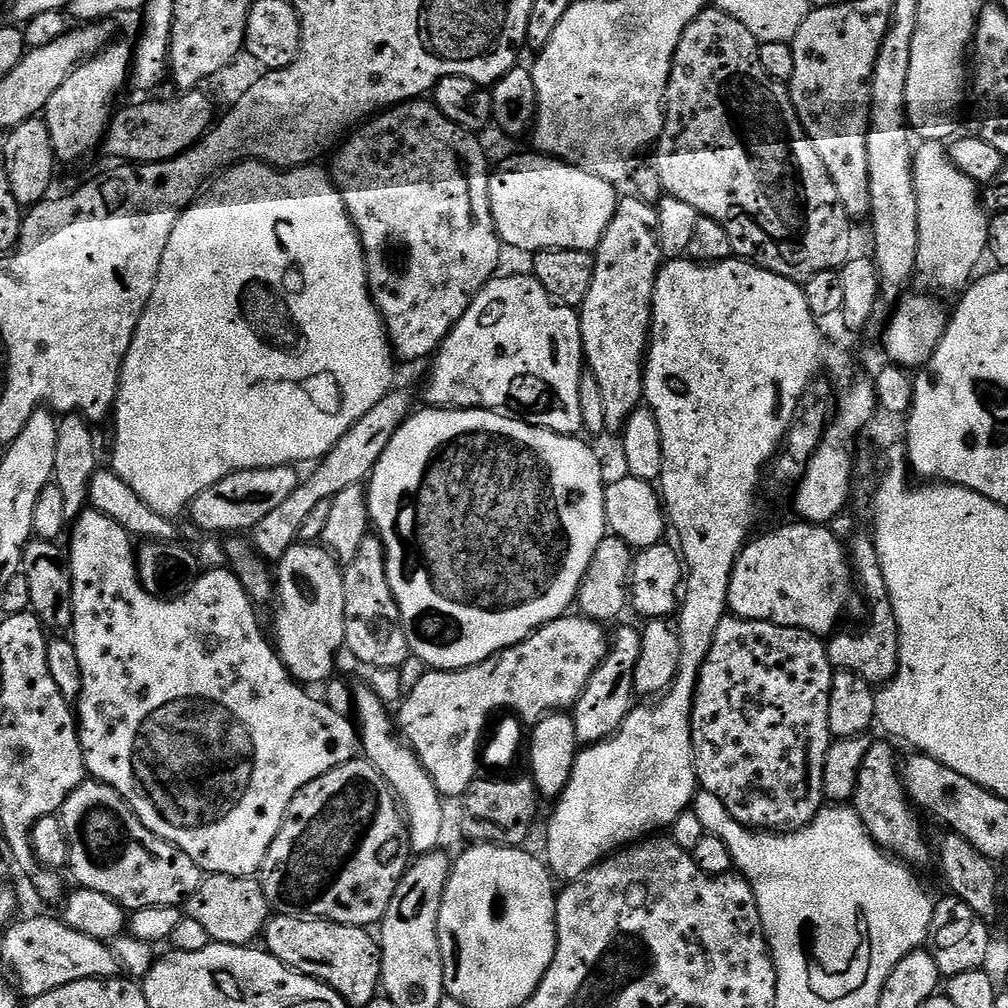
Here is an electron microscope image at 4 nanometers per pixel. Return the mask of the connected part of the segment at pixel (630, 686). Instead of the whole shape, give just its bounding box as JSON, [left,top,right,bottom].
[570,628,640,745]

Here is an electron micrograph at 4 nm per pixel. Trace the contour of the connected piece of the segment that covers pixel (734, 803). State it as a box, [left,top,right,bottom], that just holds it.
[692,614,834,832]

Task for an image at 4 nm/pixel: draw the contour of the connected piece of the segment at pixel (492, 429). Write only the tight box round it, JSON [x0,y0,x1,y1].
[366,406,608,672]

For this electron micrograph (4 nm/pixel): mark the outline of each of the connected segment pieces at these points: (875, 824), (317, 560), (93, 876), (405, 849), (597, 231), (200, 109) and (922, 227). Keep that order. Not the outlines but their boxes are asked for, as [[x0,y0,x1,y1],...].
[[854,742,930,866],[274,542,346,686],[59,779,202,910],[258,758,409,926],[488,156,617,254],[102,90,217,164],[912,140,990,297]]

